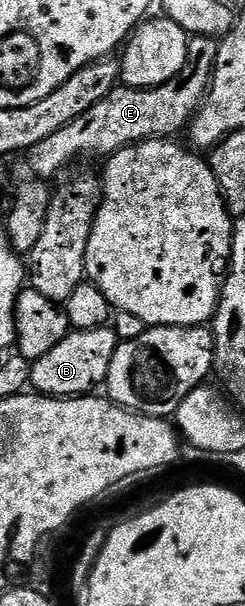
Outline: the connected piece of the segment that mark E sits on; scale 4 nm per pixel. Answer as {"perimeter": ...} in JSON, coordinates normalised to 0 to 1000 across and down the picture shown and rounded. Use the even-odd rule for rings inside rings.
{"perimeter":[[[780,61],[763,69],[763,102],[755,111],[690,137],[645,140],[637,147],[522,147],[514,144],[473,144],[457,153],[429,157],[396,177],[363,177],[331,196],[298,196],[282,210],[249,210],[249,216],[229,216],[220,223],[200,223],[184,236],[151,236],[151,243],[118,248],[127,259],[122,284],[163,295],[204,295],[253,282],[269,272],[302,269],[318,259],[408,259],[433,261],[457,252],[494,249],[531,239],[555,239],[563,233],[629,233],[637,229],[698,229],[767,211],[780,195],[812,183],[812,175],[829,170],[829,162],[845,157],[845,149],[861,144],[861,124],[878,119],[878,99],[894,89],[894,68],[873,61]]]}

